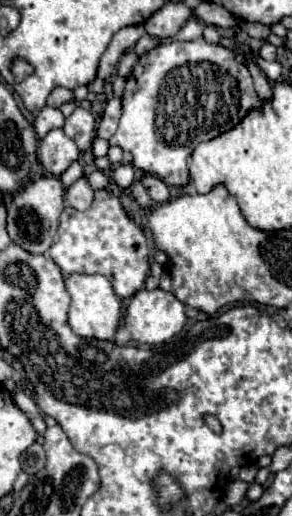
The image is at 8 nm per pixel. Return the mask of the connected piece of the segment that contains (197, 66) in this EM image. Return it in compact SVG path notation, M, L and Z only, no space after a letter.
M203 38L193 42L159 44L157 48L143 54L133 66L131 74L127 76L121 102L123 102L123 114L117 132L109 138L109 144L119 146L125 152L131 152L135 168L161 178L165 184L175 184L175 186L189 184L187 162L197 144L231 130L235 124L241 122L241 118L251 108L259 108L261 104L253 88L253 78L249 70L243 64L235 62L233 54L227 48L219 44L209 44Z

